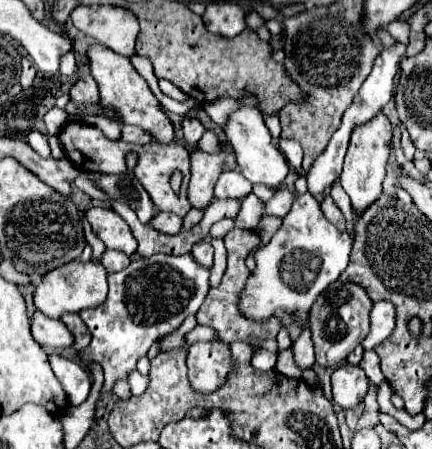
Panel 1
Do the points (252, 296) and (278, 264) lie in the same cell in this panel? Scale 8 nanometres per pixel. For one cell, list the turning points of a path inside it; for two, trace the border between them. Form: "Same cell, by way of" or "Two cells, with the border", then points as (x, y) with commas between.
Same cell, by way of (268, 282)

